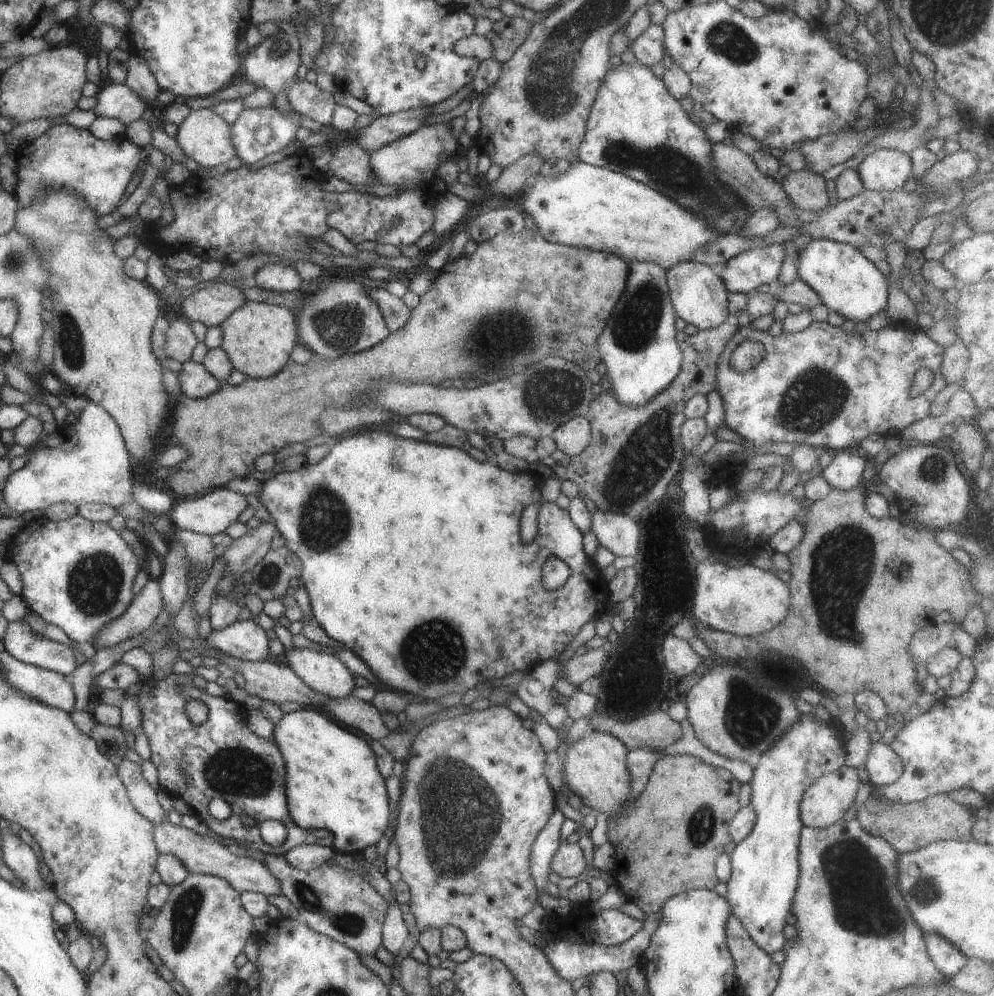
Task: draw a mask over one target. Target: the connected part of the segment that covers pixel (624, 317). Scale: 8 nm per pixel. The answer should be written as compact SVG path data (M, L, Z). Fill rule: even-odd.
M629 261L622 295L607 317L596 349L615 398L625 406L645 404L679 372L681 353L675 340L675 313L666 287L666 269L654 262Z

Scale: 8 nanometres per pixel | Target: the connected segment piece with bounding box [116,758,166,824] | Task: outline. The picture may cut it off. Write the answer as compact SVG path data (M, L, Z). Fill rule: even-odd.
M123 758L116 766L116 773L125 787L131 806L143 818L152 824L166 820L166 815L157 802L156 792L143 778L139 764Z

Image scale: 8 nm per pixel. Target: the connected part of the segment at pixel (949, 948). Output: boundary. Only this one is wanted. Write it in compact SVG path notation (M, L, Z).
M928 932L923 940L931 962L946 977L953 976L970 960L952 942L946 941L936 932Z

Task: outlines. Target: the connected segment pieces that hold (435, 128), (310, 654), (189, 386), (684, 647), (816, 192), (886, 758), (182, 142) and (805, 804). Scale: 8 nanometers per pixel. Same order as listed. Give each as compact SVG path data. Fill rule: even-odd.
M436 123L421 125L413 132L367 154L376 184L405 186L412 183L431 182L436 178L434 172L438 164L449 161L459 149L457 139L454 140L448 124Z
M291 647L283 654L291 672L307 688L331 699L343 699L350 694L355 675L331 653Z
M191 360L182 364L181 370L177 372L177 378L183 395L192 399L208 397L221 386L221 382L215 380L201 363L194 363Z
M667 635L663 642L663 666L673 676L683 678L697 668L701 657L697 655L686 640L677 638L675 635Z
M807 169L789 171L779 183L782 191L798 210L819 213L828 206L829 196L821 175Z
M871 743L865 755L863 768L874 785L888 785L895 782L903 772L899 757L889 745Z
M191 109L174 136L181 152L201 166L224 164L234 156L227 124L211 109Z
M844 764L840 769L822 774L807 786L799 803L803 827L824 829L841 819L860 784L855 769Z

